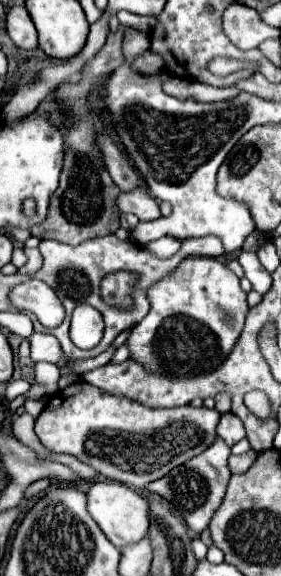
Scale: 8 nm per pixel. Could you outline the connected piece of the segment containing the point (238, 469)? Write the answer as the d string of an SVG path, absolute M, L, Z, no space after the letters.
M248 452L242 456L230 456L230 460L228 460L230 472L232 474L244 474L252 466L254 460L256 460L256 452Z

